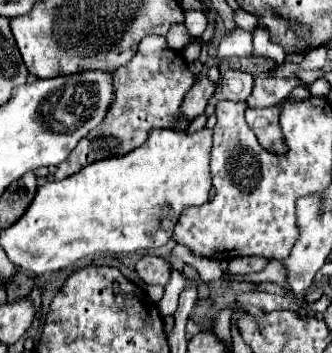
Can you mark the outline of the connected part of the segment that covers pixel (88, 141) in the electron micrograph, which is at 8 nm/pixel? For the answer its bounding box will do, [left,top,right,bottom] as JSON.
[54,36,196,180]

